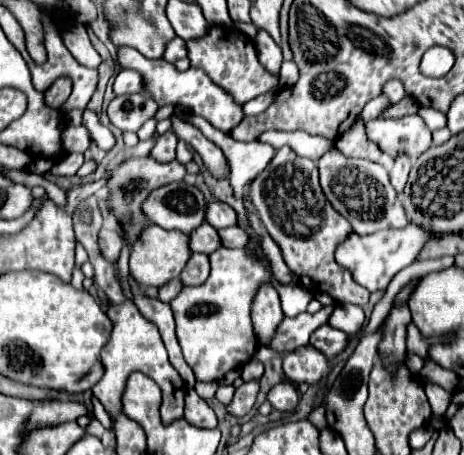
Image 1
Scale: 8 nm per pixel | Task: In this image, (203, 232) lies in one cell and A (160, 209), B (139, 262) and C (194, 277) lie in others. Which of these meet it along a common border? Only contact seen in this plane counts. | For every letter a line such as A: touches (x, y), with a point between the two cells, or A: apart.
A: touches (195, 227)
B: touches (187, 244)
C: touches (200, 252)

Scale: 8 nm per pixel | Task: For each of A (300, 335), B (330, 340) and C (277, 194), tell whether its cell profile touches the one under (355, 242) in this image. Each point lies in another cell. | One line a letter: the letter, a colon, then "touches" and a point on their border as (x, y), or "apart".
A: apart
B: apart
C: touches (347, 268)

